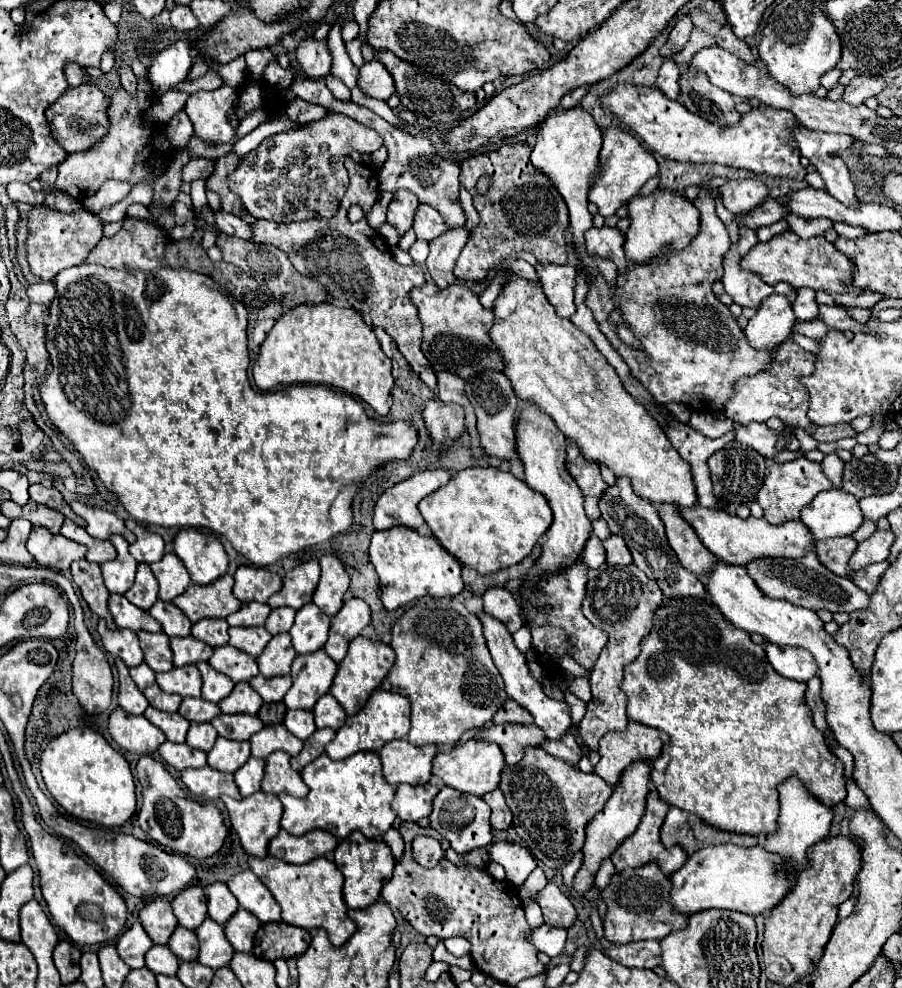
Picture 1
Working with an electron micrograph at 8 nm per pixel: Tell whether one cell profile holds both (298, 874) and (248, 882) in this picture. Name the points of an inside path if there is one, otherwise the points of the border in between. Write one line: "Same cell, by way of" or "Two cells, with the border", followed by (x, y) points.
Two cells, with the border (249, 868), (272, 892), (274, 899), (276, 899), (281, 907), (282, 921)

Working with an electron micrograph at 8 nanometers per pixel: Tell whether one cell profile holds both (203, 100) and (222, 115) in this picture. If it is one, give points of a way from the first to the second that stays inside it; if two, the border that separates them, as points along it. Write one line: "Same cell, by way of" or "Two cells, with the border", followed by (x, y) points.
Same cell, by way of (211, 111)

